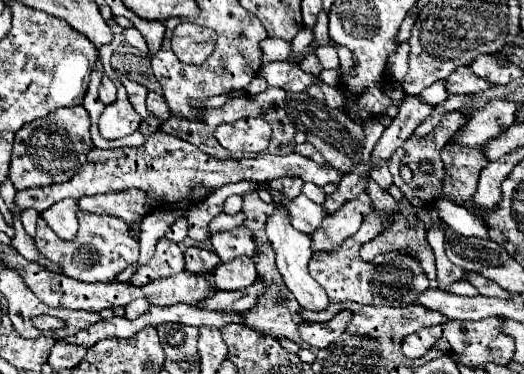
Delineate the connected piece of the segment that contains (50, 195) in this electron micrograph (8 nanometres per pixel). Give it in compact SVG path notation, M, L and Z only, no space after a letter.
M154 132L146 144L142 146L126 146L126 148L92 148L88 152L88 160L82 166L82 170L68 182L52 184L46 188L30 188L16 194L16 204L24 208L36 208L38 212L50 208L52 204L64 200L64 198L82 198L82 196L94 196L104 192L124 192L130 188L138 188L146 194L152 208L172 208L180 202L186 202L192 198L194 188L206 188L216 190L230 182L240 180L254 180L254 182L270 182L276 178L302 178L304 182L312 182L316 186L326 184L338 184L342 180L342 172L330 164L316 164L314 160L302 156L302 154L286 154L286 156L272 156L272 154L260 154L254 158L242 158L242 160L216 160L212 156L206 156L200 148L188 144L186 140L180 140L178 136L170 136L166 132Z

